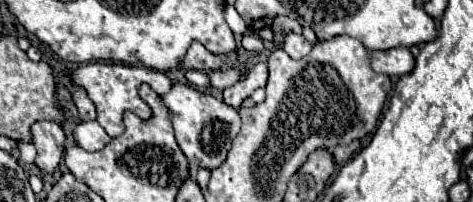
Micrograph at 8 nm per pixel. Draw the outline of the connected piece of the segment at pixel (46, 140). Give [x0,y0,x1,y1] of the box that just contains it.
[30,120,64,174]

